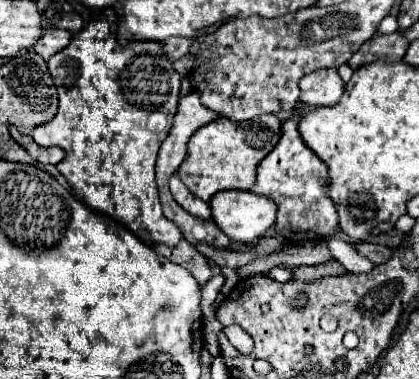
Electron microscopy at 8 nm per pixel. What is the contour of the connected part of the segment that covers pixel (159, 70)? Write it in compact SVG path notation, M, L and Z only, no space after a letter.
M113 16L93 20L77 36L73 36L67 48L57 52L47 62L49 74L53 76L59 92L59 112L49 124L41 124L33 130L33 140L39 146L59 146L65 150L67 156L57 164L57 170L71 184L75 198L81 200L89 210L115 218L147 244L165 244L175 248L181 240L181 232L161 212L155 184L155 158L159 146L169 134L173 116L177 114L181 76L163 56L159 42L121 46L113 26L117 26Z

